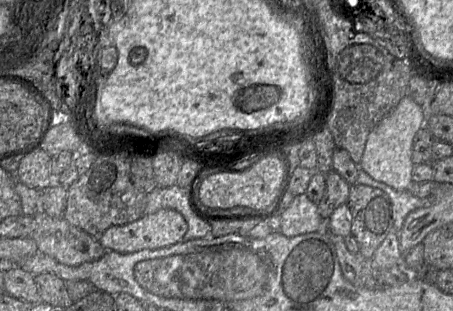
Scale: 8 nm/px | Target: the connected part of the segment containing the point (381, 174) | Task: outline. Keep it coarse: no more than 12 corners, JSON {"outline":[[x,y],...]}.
{"outline":[[403,97],[369,133],[359,167],[407,190],[427,119]]}

